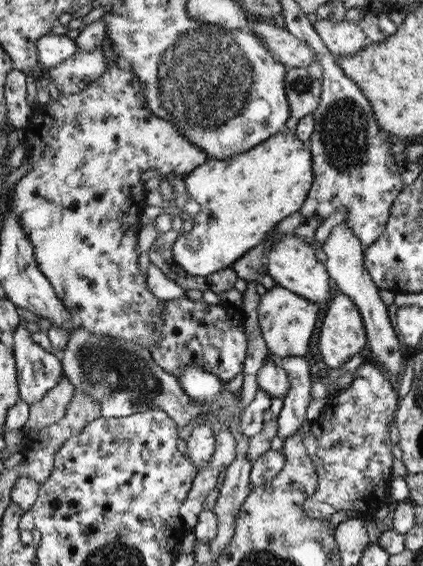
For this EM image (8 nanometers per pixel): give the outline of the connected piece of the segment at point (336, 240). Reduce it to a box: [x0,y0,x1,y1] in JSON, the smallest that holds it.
[321,222,402,375]

